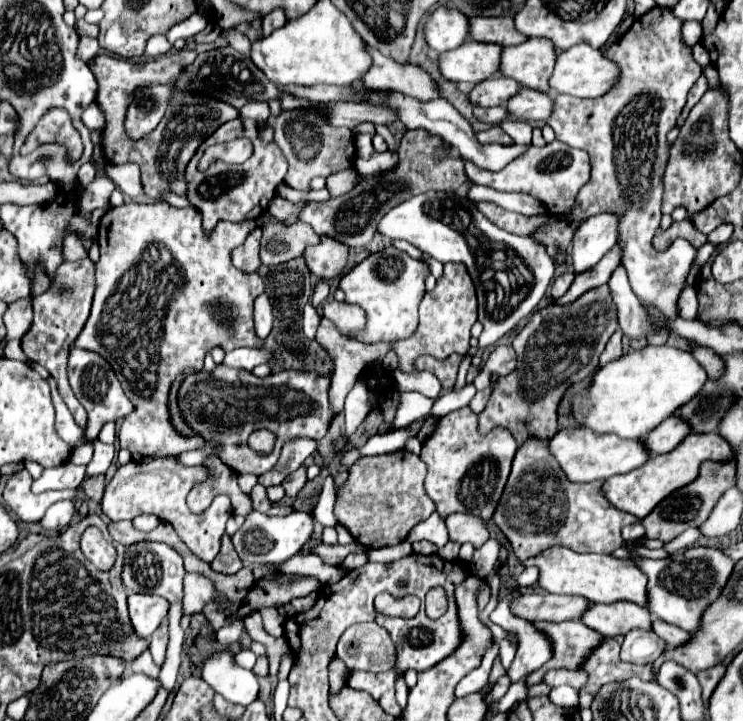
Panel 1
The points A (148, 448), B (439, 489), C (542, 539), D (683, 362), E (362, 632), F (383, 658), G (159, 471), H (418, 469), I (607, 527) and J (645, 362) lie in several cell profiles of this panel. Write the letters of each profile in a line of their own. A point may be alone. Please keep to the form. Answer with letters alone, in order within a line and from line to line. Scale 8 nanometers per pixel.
A
B
C I
D J
E F
G
H

